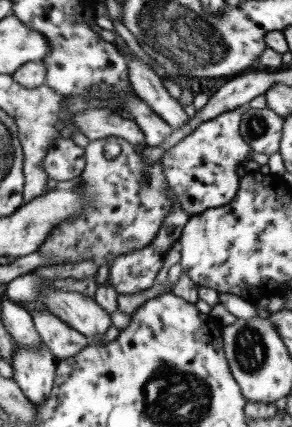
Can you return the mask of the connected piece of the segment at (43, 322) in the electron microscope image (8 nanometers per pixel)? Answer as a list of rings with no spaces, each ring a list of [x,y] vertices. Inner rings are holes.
[[[46,310],[43,312],[30,312],[30,314],[41,340],[52,351],[54,360],[57,363],[74,356],[90,343],[86,336],[70,328],[60,318]]]

